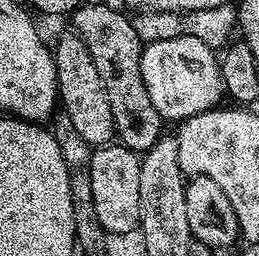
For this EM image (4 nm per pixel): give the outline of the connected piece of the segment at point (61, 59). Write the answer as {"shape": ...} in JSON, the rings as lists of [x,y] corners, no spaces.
{"shape":[[[68,34],[53,44],[57,82],[59,83],[59,104],[62,115],[73,122],[77,134],[85,138],[92,146],[102,146],[116,139],[113,110],[109,102],[109,94],[101,82],[101,74],[97,74],[97,62],[93,62],[93,54],[89,54],[89,46],[83,39],[74,34]]]}

